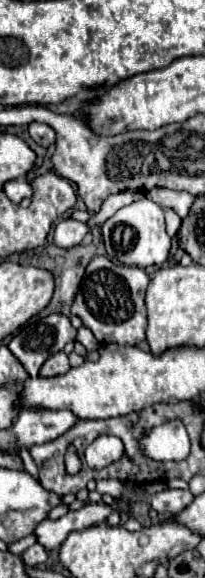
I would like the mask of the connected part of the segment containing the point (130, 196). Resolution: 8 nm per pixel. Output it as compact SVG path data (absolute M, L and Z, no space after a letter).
M127 190L117 194L110 195L102 204L98 213L91 215L87 224L92 227L102 225L107 219L112 217L121 207L130 205L138 201L144 193L141 191Z

